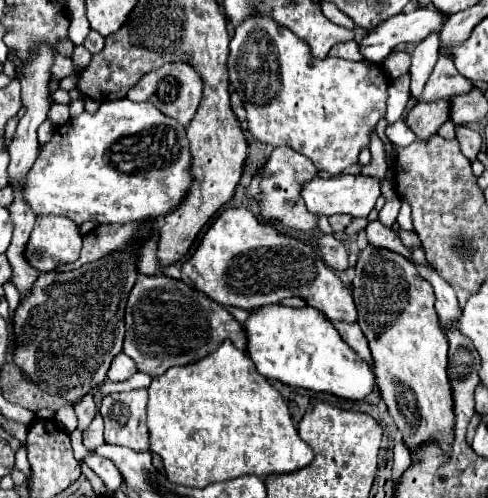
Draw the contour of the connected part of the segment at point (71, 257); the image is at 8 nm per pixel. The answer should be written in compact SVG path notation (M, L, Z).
M37 215L37 225L27 243L25 257L39 271L53 271L59 265L77 261L81 231L65 217Z

